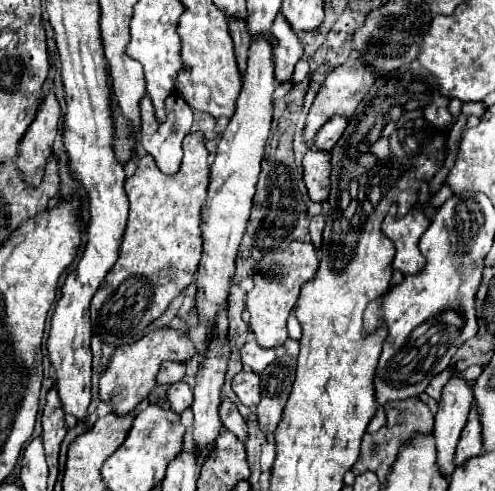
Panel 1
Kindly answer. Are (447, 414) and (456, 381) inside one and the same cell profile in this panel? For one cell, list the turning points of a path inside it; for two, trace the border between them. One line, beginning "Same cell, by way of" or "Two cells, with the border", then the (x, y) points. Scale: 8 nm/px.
Same cell, by way of (446, 392)

